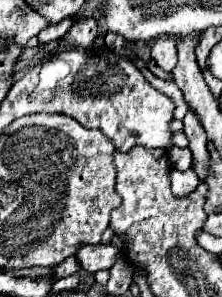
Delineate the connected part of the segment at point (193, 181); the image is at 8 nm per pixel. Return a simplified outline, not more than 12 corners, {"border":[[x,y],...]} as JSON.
{"border":[[190,168],[186,172],[172,170],[172,192],[186,198],[200,184]]}

